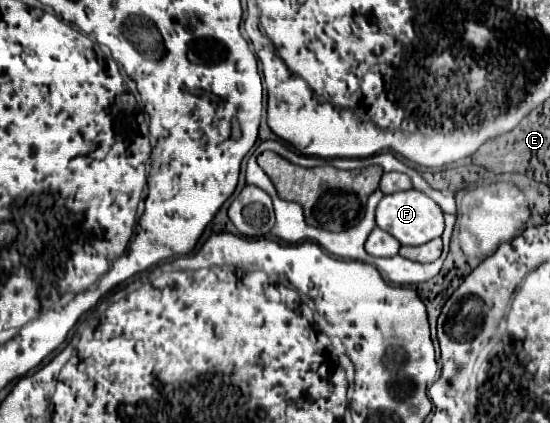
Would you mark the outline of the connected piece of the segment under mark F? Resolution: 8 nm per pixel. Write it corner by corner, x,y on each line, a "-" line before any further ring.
416,189
384,195
376,209
376,223
380,229
396,237
402,245
422,245
444,233
444,213
440,205
436,205
428,195

